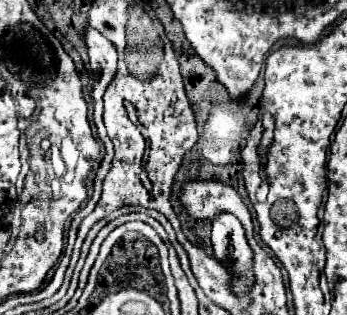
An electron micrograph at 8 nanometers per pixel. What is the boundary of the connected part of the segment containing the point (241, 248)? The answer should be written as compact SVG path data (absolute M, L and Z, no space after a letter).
M220 213L212 221L212 249L214 259L230 271L230 291L236 297L244 297L254 285L252 249L246 241L244 229L236 217Z

